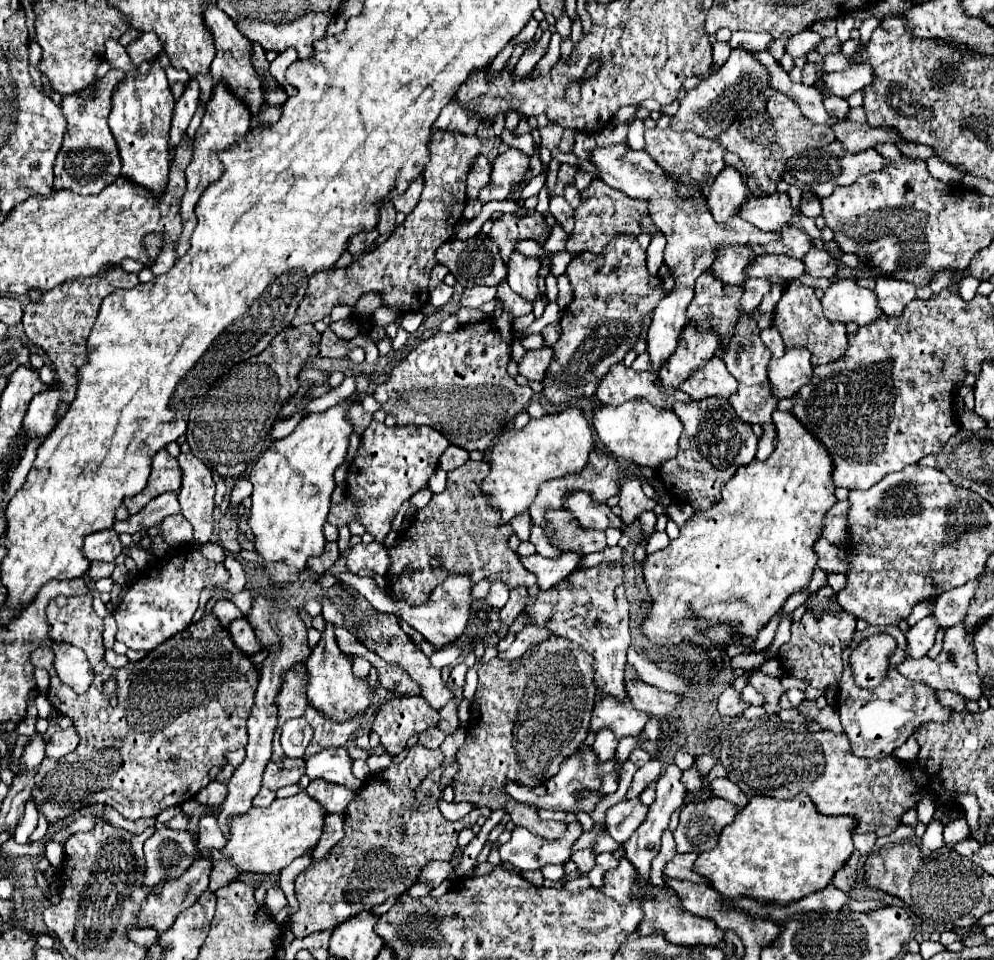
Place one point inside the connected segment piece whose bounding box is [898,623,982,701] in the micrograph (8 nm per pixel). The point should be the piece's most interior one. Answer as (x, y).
(955, 669)

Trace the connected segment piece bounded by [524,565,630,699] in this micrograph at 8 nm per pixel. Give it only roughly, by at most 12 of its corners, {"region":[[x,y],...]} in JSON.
{"region":[[582,567],[526,609],[588,651],[624,697],[630,647],[620,567]]}

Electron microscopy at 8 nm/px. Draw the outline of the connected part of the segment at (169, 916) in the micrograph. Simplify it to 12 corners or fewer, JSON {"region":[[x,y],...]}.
{"region":[[198,857],[142,903],[138,927],[166,931],[208,889]]}

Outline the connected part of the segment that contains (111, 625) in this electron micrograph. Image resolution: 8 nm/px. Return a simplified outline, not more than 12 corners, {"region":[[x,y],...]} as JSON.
{"region":[[112,615],[104,617],[104,647],[112,649],[116,621]]}

